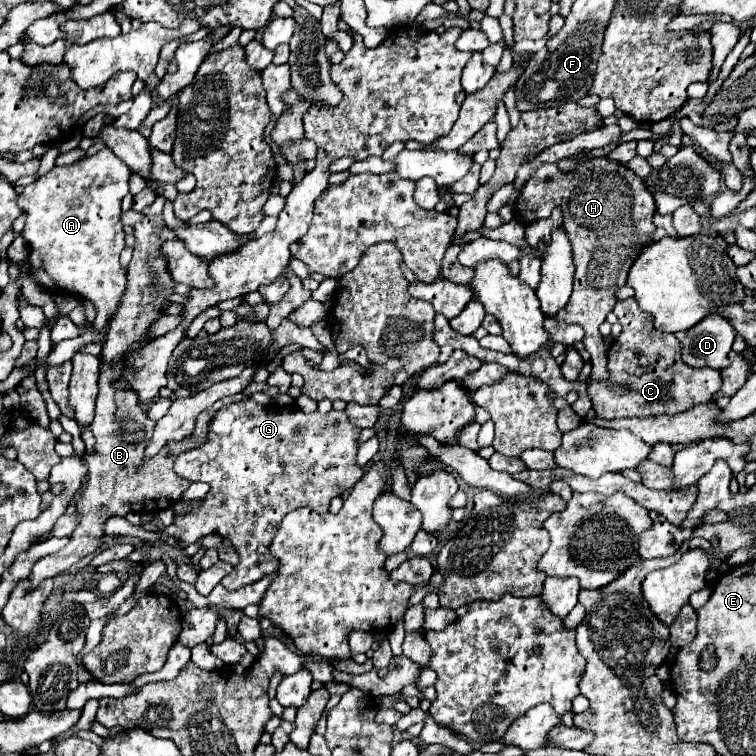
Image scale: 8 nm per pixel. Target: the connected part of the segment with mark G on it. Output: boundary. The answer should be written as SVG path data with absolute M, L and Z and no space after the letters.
M242 398L236 404L224 406L216 412L214 420L208 428L208 440L192 450L182 452L174 462L174 472L190 482L208 482L210 490L202 502L198 502L186 514L176 514L168 534L178 538L180 546L186 548L198 542L202 536L220 534L232 540L240 564L222 580L228 590L238 590L250 582L264 578L270 572L276 572L278 564L276 558L270 554L268 546L272 544L276 530L280 528L282 518L296 510L308 506L314 512L328 512L330 500L334 496L342 496L348 492L362 476L362 468L356 466L356 452L358 452L358 438L360 430L348 424L346 412L330 410L328 414L312 412L304 414L296 406L262 406L252 398Z

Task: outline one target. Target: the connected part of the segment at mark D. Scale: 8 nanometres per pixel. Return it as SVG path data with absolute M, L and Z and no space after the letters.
M708 314L696 326L686 332L682 360L692 368L716 368L722 370L730 364L728 352L732 350L736 330L724 316Z

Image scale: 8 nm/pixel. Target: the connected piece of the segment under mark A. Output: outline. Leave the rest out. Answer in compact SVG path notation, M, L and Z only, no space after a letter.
M102 148L94 156L88 156L88 158L80 160L80 162L72 164L72 166L54 166L46 176L42 176L40 180L36 180L30 186L26 186L24 192L18 196L18 206L24 212L28 212L26 226L24 226L24 238L30 244L30 266L36 266L32 270L32 276L46 290L58 290L58 288L62 288L62 290L68 290L68 292L74 292L74 294L82 296L84 300L90 300L94 304L94 308L96 308L97 314L93 324L97 328L102 328L107 325L108 320L114 316L116 306L118 306L118 302L120 302L120 298L124 294L124 288L126 288L126 268L120 266L120 260L118 258L120 258L120 252L124 248L124 230L122 230L122 222L120 222L120 202L128 194L128 178L130 178L130 170L110 152L110 148Z

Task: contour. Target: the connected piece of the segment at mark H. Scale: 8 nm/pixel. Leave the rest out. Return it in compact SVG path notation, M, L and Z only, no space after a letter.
M576 154L574 158L578 160L578 168L576 168L576 172L570 172L570 174L562 174L562 172L558 170L556 164L542 164L542 166L536 170L536 174L524 184L524 188L522 188L522 192L520 192L520 198L518 198L516 206L514 206L514 220L522 222L522 224L530 224L530 222L534 222L534 220L548 218L550 212L554 210L554 206L562 206L562 212L564 212L564 224L562 224L562 226L564 226L566 234L570 236L570 242L572 242L572 248L574 248L574 266L576 266L576 274L574 274L574 292L572 292L568 304L566 304L560 312L556 312L556 316L552 316L552 318L556 318L558 322L578 324L578 326L584 328L584 332L586 332L584 344L586 344L586 350L592 354L592 374L590 374L590 382L604 382L604 380L610 380L610 378L608 378L608 368L606 368L606 348L608 348L608 346L604 344L604 340L602 340L598 328L600 328L600 324L606 320L606 314L612 312L612 308L614 308L614 304L616 304L616 296L614 296L614 294L616 294L616 290L618 290L620 286L626 284L626 276L628 276L628 270L630 270L632 262L634 262L636 256L642 252L642 248L644 248L648 242L652 242L652 234L654 234L654 230L656 230L656 226L652 224L652 214L656 212L656 206L654 206L652 194L644 188L644 180L642 180L640 176L636 176L632 170L628 170L626 166L616 164L616 162L608 160L608 158L584 158L584 154Z

